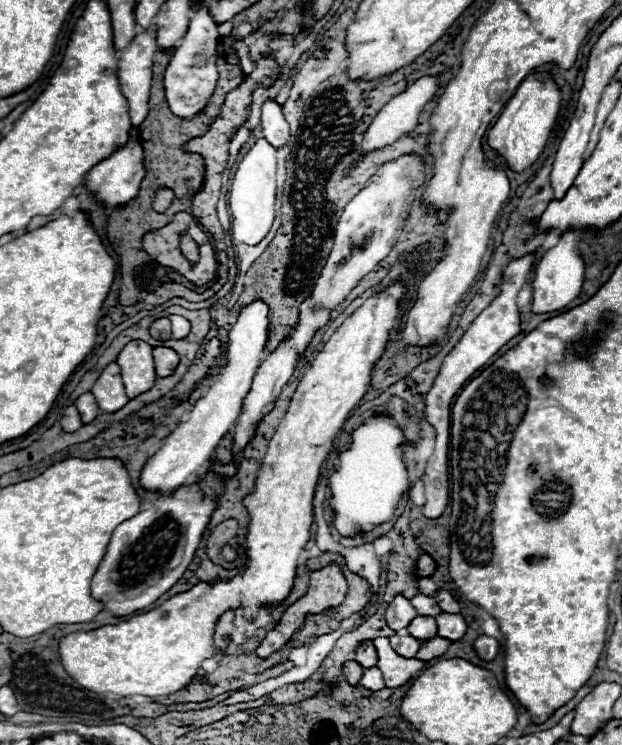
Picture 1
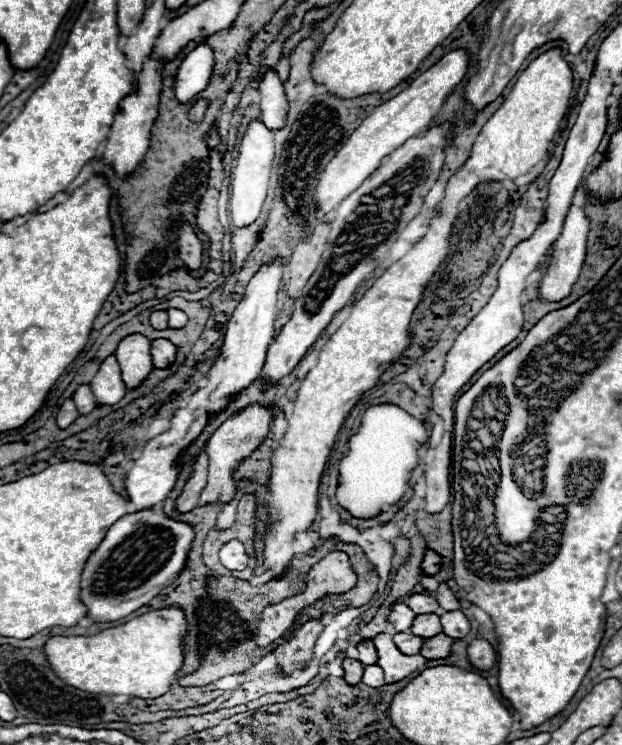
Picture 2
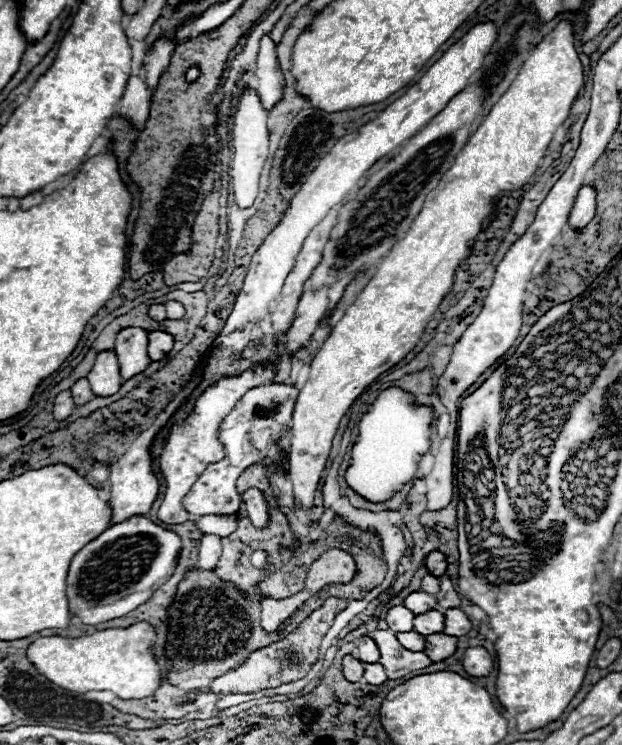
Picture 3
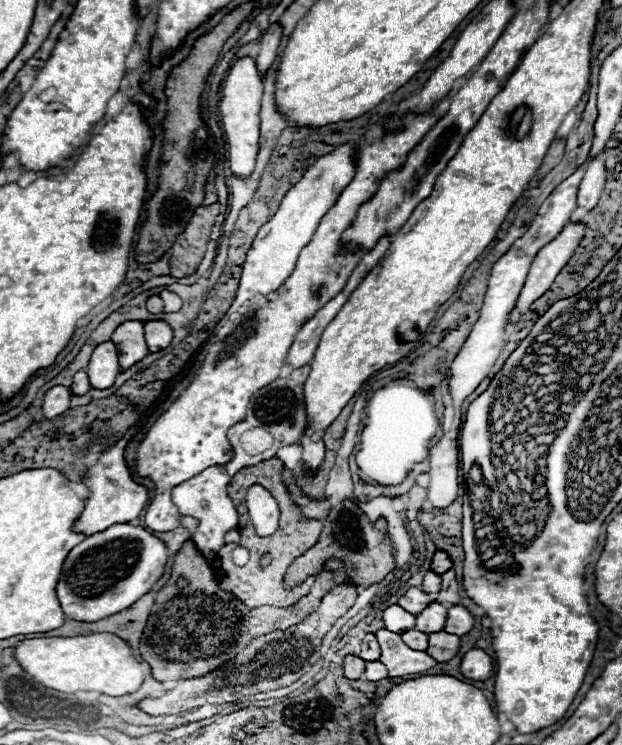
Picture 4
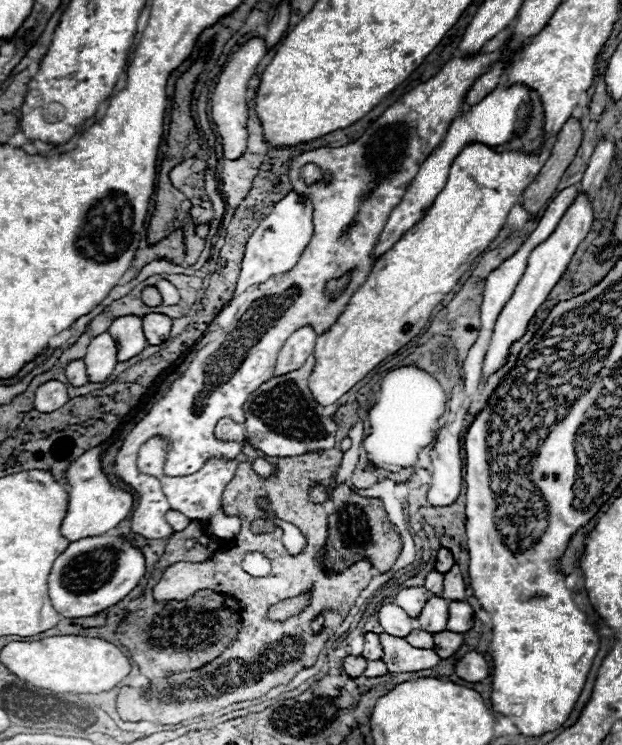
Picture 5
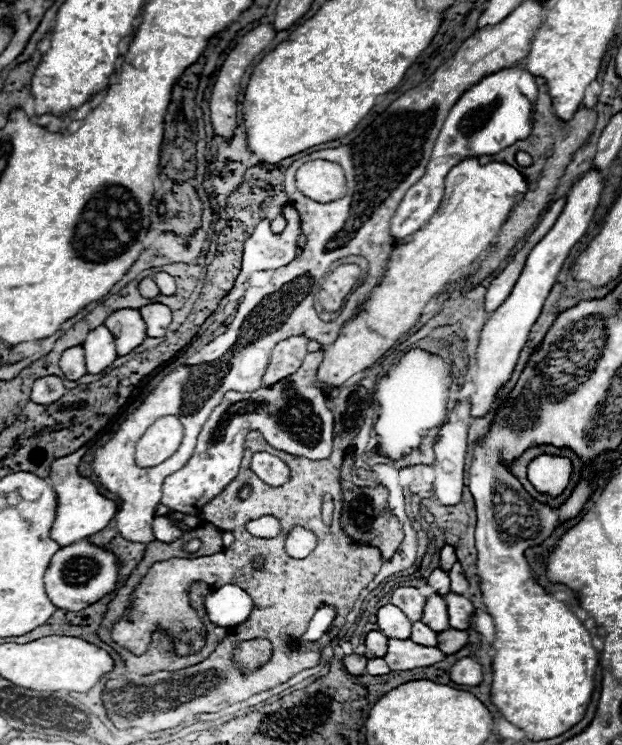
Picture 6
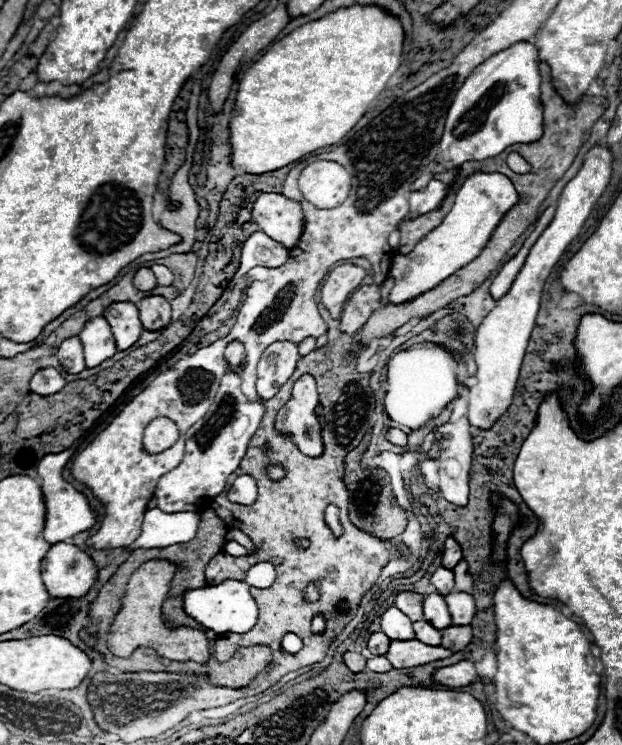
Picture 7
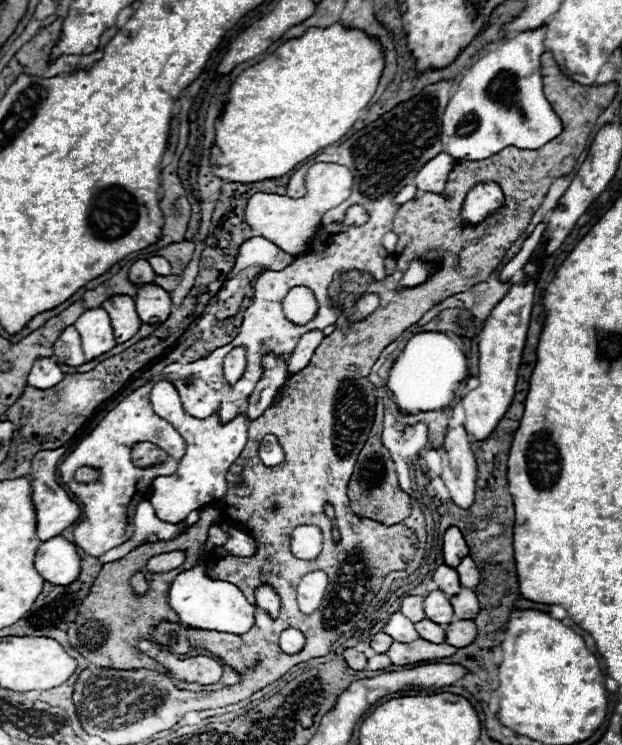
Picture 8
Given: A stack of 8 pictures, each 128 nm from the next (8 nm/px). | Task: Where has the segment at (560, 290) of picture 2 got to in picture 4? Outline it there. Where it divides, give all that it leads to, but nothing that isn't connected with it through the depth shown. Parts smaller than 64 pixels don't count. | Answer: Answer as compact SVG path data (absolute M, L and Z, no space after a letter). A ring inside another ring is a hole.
M598 154L598 156L594 156L594 160L588 162L586 174L584 174L582 182L580 182L580 188L578 188L578 206L586 208L586 210L592 210L598 204L598 200L600 200L604 184L606 184L604 154Z

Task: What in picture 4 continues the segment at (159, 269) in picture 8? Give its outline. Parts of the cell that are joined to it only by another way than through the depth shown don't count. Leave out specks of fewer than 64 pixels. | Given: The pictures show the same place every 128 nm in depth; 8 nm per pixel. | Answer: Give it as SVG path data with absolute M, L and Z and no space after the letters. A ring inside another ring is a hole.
M162 290L160 298L164 300L164 312L176 312L182 308L182 300L178 294L170 292L170 290Z

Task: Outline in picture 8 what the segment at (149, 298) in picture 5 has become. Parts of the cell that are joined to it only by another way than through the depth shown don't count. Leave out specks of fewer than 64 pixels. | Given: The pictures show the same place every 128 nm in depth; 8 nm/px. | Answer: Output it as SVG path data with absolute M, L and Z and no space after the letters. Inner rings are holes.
M136 260L132 266L130 266L130 282L134 282L136 286L140 284L146 284L146 282L154 282L154 270L152 266L148 264L148 260Z

